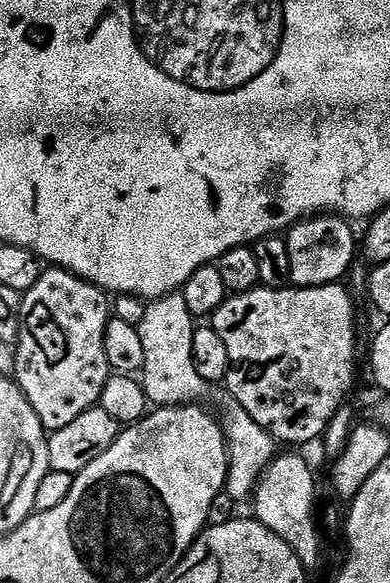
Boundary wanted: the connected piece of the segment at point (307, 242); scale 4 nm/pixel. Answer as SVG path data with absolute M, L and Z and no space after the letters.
M321 214L296 222L285 237L289 248L289 268L291 269L292 286L329 286L339 284L348 277L351 267L356 264L355 234L351 231L352 223L348 219L340 218L334 214Z

